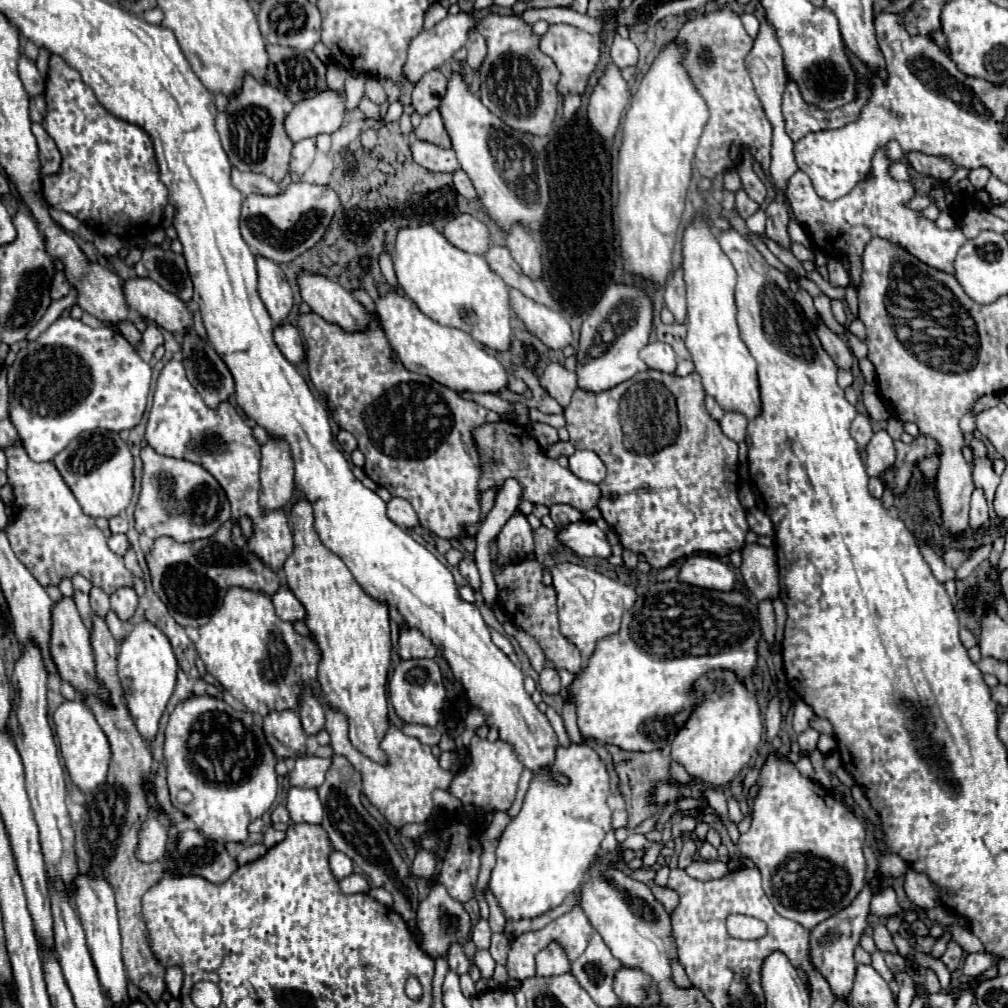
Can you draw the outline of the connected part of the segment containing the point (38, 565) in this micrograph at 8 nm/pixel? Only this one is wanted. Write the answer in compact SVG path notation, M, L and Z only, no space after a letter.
M23 446L9 448L5 452L7 456L7 484L11 484L15 500L13 500L13 510L15 510L15 520L7 524L5 534L9 538L9 544L15 552L15 556L27 566L27 570L35 576L35 580L47 588L47 586L59 586L61 578L73 578L75 574L85 576L93 586L101 588L105 594L113 594L119 588L133 586L133 574L125 568L123 558L115 556L109 546L107 538L103 532L95 526L95 520L87 516L81 508L79 502L75 500L73 492L67 488L63 478L59 476L57 468L53 462L33 462Z

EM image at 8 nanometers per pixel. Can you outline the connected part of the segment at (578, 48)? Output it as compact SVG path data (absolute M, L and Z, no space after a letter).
M567 24L549 26L549 30L543 34L541 52L551 56L555 60L559 72L561 72L559 92L561 94L569 94L569 92L583 94L587 80L589 80L589 74L595 70L595 64L599 60L599 36L587 34L575 26L567 26Z

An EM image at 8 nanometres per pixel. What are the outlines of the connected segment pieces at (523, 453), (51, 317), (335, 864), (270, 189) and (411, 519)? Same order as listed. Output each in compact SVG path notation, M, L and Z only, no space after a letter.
M495 422L495 424L481 424L473 430L473 442L479 450L481 458L481 480L477 484L479 494L489 488L501 490L507 478L515 478L521 484L523 498L533 504L553 506L553 504L569 504L579 512L591 510L597 506L599 500L599 486L577 478L571 470L559 466L555 458L549 458L539 442L529 434L525 426L513 422Z
M71 290L69 296L65 296L65 298L57 300L57 302L53 302L53 304L47 308L45 316L39 320L39 324L35 324L35 326L29 330L29 334L25 336L25 340L27 340L27 342L35 340L41 332L45 332L45 330L47 330L47 328L61 316L63 310L67 310L67 308L71 308L71 306L75 306L75 304L77 304L77 292Z
M333 850L329 854L329 866L331 866L331 872L335 874L337 880L341 880L353 872L353 862L349 860L349 856L345 856L339 850Z
M235 166L231 168L231 184L243 194L263 194L263 196L273 196L275 192L281 192L281 188L267 176L257 174L257 172L241 172Z
M391 498L391 500L387 502L387 516L389 516L397 526L401 526L401 528L405 528L405 530L419 524L413 506L411 506L407 500L403 500L403 498Z

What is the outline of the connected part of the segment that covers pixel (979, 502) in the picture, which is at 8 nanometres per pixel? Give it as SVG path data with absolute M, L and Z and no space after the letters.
M975 490L971 496L971 510L969 510L969 526L971 528L981 528L989 522L989 514L987 514L987 502L983 500L983 492Z

